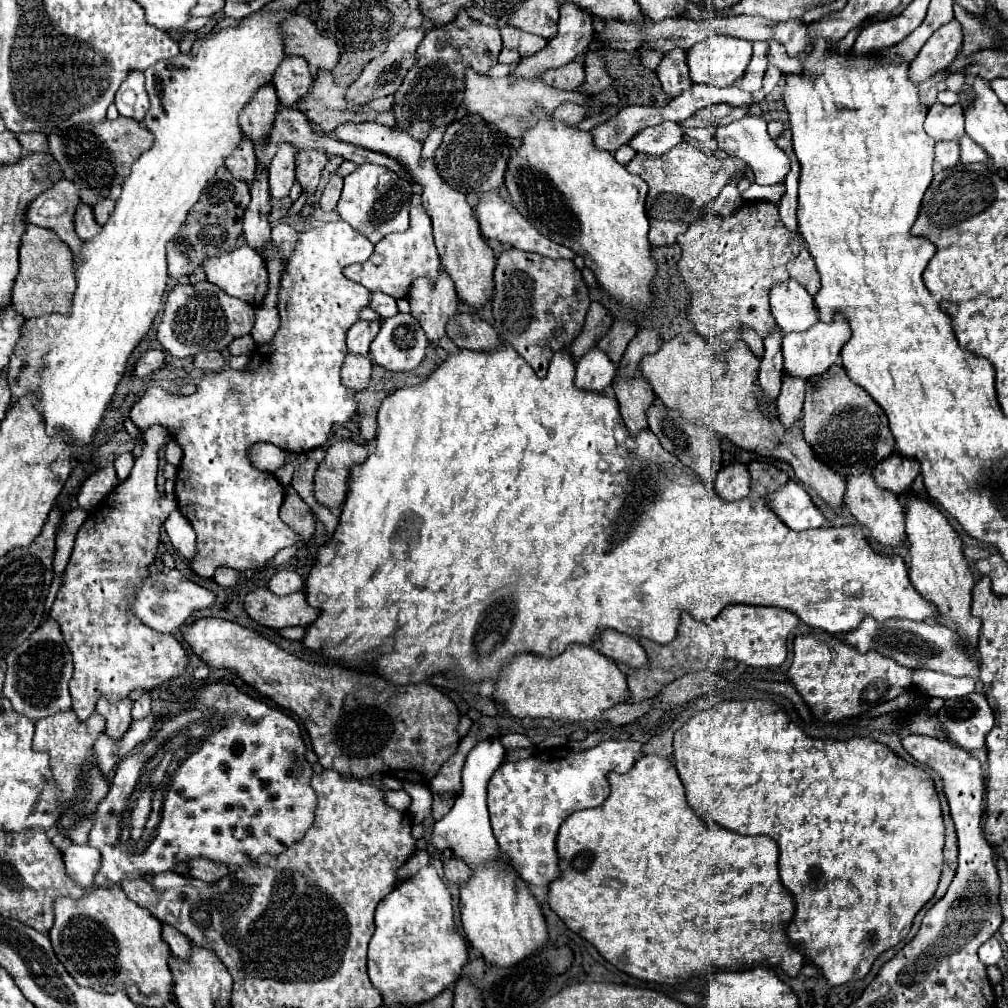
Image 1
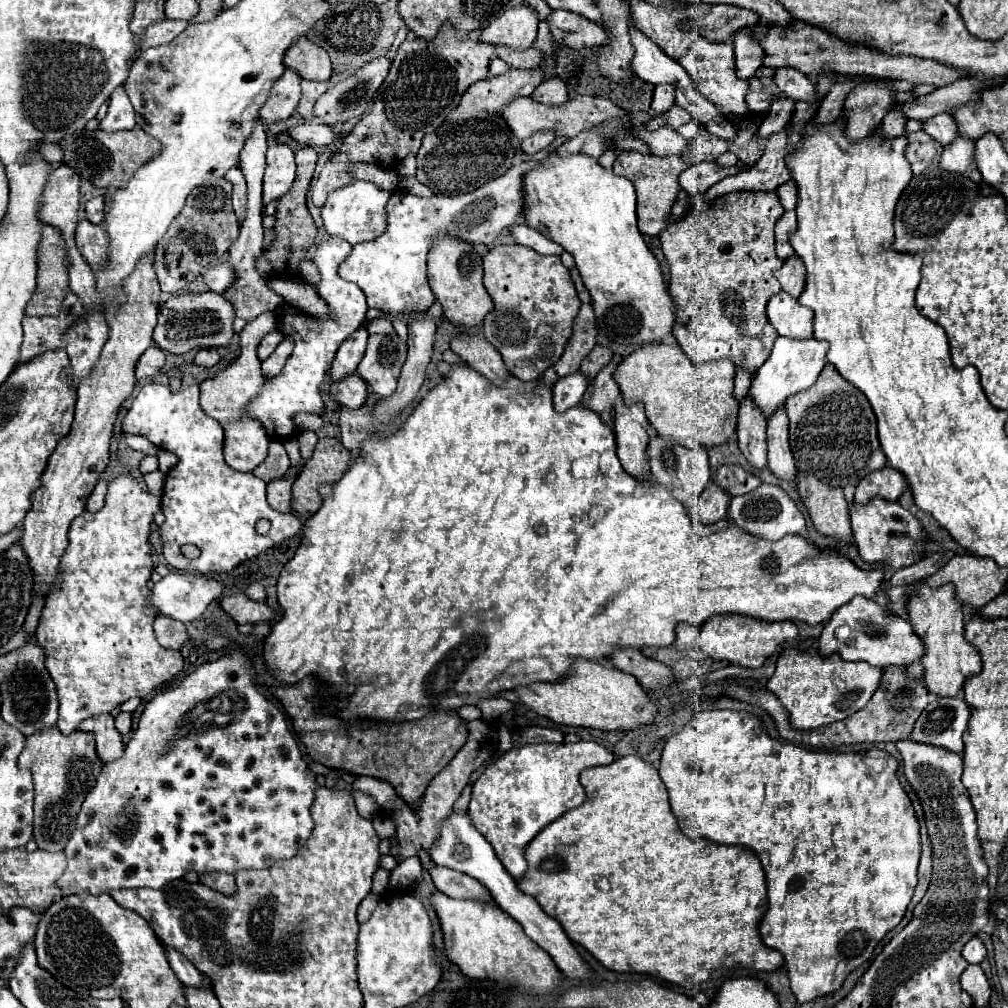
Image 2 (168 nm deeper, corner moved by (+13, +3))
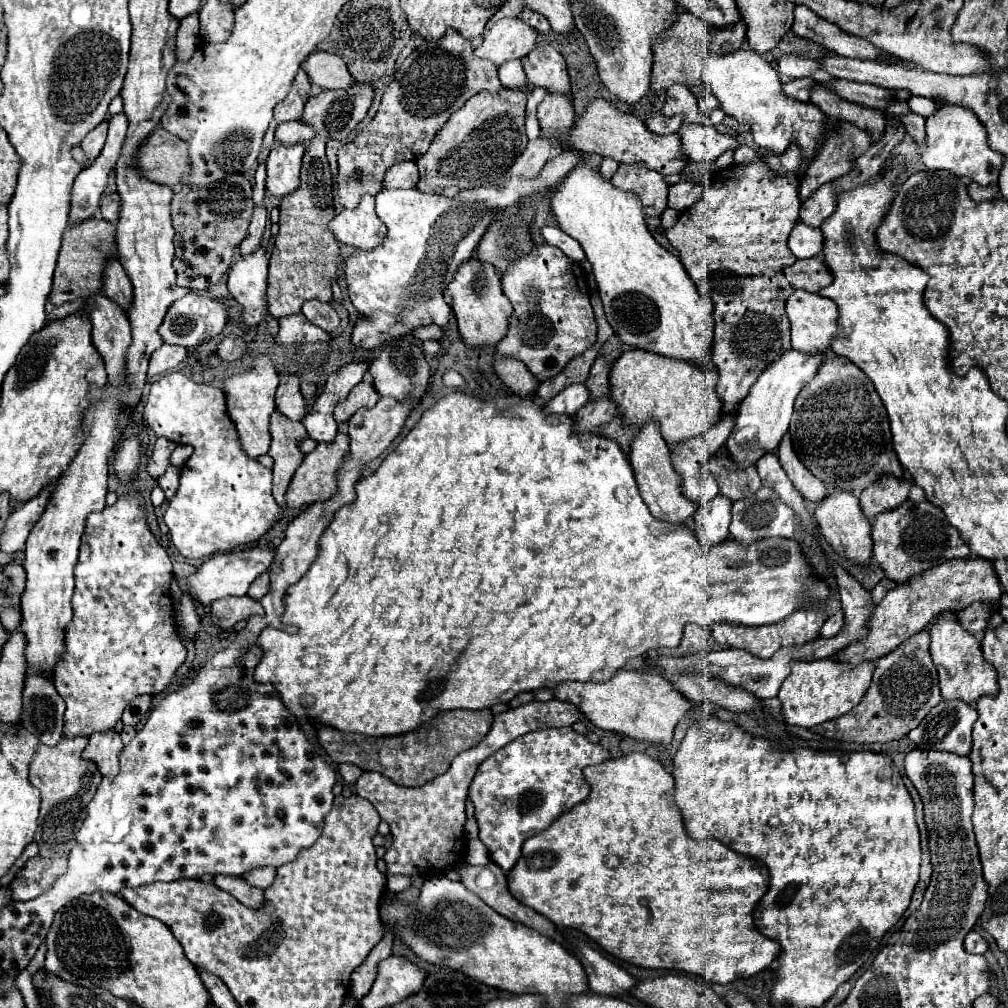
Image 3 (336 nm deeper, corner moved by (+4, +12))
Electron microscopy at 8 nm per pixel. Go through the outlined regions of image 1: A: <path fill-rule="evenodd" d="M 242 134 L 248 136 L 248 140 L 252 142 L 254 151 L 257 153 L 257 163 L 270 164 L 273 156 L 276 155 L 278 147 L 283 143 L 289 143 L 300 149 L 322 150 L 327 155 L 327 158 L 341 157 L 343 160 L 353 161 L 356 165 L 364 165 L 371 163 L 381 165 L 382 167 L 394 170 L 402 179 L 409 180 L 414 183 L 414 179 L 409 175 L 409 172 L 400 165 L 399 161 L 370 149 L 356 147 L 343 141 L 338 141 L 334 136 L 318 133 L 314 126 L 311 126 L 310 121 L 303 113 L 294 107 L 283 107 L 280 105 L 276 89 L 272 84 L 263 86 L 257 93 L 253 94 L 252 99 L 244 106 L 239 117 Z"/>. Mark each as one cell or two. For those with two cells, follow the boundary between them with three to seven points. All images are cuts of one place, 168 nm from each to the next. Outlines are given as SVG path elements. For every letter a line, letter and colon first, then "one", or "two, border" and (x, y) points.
A: two, border (279, 103), (270, 132), (257, 152)

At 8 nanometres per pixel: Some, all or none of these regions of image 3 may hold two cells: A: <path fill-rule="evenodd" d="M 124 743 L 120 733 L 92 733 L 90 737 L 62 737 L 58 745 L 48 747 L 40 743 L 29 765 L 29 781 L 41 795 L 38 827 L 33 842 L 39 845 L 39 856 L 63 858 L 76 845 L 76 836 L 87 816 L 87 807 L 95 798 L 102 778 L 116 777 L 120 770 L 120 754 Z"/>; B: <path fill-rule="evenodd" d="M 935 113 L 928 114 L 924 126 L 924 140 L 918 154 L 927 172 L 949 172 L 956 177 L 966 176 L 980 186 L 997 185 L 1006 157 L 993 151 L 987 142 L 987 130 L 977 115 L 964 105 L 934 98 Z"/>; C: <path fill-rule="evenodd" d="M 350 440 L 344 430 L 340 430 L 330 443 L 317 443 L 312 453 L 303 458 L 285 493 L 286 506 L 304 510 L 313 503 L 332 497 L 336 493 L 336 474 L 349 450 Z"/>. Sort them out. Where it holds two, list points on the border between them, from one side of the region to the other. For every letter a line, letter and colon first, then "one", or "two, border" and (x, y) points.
A: two, border (88, 737), (86, 745), (81, 751), (81, 757), (90, 760), (102, 777)
B: one
C: one

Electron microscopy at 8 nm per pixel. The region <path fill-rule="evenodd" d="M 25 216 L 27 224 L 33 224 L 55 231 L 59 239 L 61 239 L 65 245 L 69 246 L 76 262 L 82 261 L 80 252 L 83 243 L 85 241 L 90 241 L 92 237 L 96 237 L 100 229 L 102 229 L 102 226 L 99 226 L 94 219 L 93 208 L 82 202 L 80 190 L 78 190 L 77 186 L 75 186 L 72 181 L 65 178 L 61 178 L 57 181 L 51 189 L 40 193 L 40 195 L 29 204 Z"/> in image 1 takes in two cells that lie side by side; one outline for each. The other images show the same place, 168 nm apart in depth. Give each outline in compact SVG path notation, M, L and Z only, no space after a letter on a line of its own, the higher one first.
M61 178L51 189L40 193L25 212L27 224L55 231L59 239L69 246L76 262L82 261L80 252L84 243L74 227L75 213L81 202L77 186Z
M81 202L79 208L77 208L77 213L75 213L74 218L74 227L77 233L77 236L85 241L90 241L90 238L96 237L102 226L97 224L97 221L94 219L93 208L89 205Z

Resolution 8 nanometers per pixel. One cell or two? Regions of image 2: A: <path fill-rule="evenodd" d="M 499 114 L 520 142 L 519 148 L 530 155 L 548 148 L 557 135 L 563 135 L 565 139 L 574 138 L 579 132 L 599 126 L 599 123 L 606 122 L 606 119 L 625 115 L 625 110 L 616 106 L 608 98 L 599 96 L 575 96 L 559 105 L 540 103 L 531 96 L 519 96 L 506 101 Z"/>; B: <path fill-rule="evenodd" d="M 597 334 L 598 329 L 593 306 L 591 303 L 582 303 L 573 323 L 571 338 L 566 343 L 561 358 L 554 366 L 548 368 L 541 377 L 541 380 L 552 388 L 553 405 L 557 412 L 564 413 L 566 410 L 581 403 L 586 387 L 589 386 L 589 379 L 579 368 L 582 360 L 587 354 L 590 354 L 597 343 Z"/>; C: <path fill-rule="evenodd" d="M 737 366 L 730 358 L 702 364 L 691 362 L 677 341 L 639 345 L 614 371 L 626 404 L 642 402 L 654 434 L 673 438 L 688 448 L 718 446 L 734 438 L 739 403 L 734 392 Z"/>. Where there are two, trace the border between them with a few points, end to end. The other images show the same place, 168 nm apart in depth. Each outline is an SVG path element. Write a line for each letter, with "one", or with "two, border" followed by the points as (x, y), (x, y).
A: two, border (557, 134), (551, 129), (541, 129), (531, 133), (520, 142)
B: two, border (578, 370), (567, 373), (550, 386)
C: one

